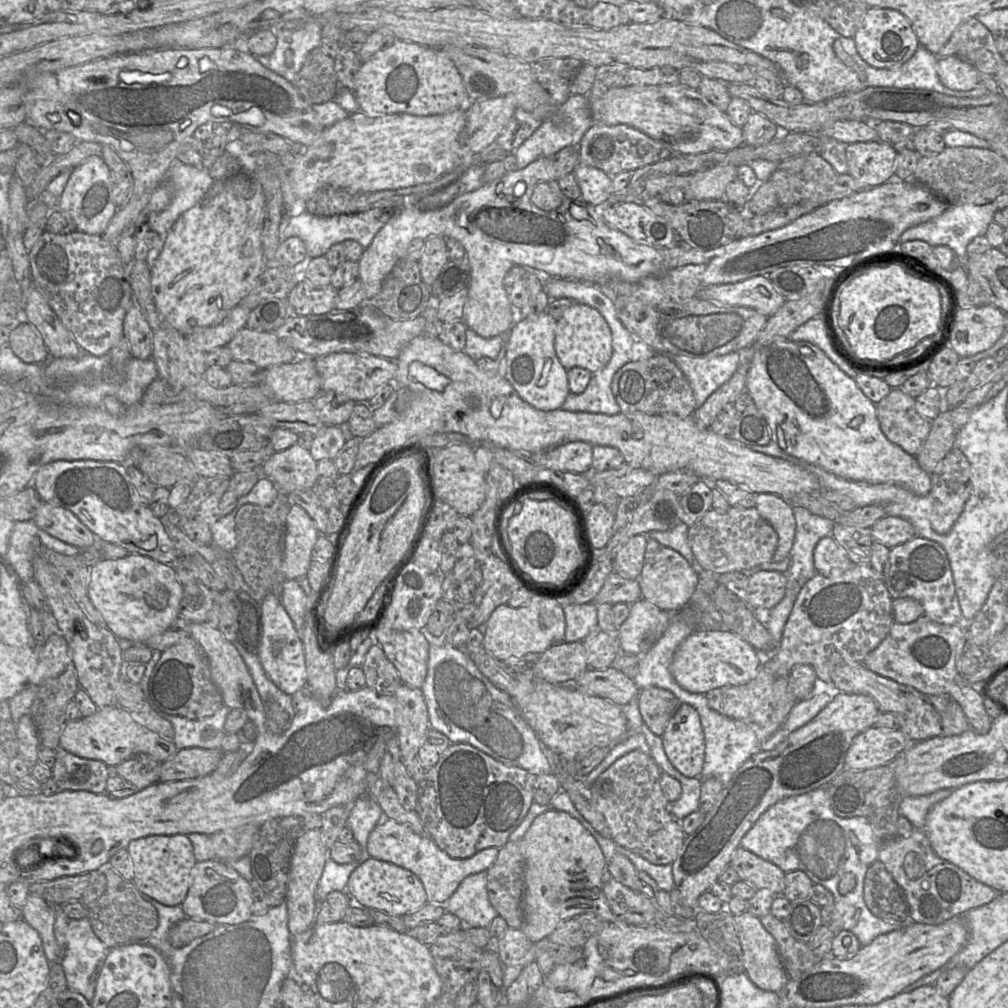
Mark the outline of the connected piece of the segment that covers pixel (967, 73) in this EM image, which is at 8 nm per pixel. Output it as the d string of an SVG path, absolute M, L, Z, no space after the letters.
M955 56L938 57L936 70L941 83L957 91L976 88L980 76L971 63Z

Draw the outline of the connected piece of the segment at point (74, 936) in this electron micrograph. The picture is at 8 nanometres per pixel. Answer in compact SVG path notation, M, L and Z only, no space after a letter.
M87 917L70 920L66 929L66 949L58 961L63 968L67 988L91 1002L109 950L96 936Z

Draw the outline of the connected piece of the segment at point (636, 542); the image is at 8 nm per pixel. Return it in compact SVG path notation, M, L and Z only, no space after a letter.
M638 534L631 537L614 556L614 572L624 578L639 579L646 562L647 541L647 535Z

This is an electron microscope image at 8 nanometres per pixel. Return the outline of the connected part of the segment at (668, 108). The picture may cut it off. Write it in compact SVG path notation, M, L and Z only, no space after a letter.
M679 82L660 86L627 86L609 89L590 104L594 124L634 127L669 146L677 154L730 151L744 144L742 128L735 125L698 90Z

